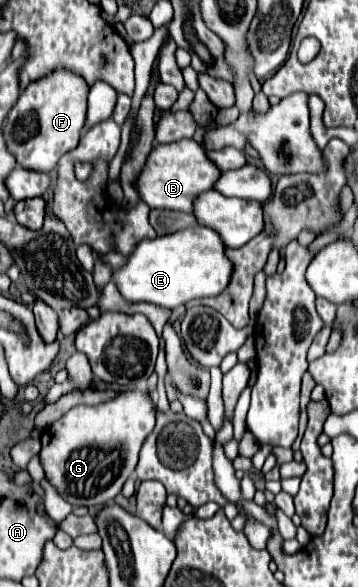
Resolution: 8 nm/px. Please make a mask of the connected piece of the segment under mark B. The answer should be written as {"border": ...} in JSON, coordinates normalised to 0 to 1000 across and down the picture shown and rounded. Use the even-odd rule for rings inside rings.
{"border":[[[497,239],[480,245],[430,245],[408,266],[408,279],[385,296],[374,320],[419,354],[536,361],[536,341],[598,317],[615,290],[570,266],[570,252],[547,239]]]}

